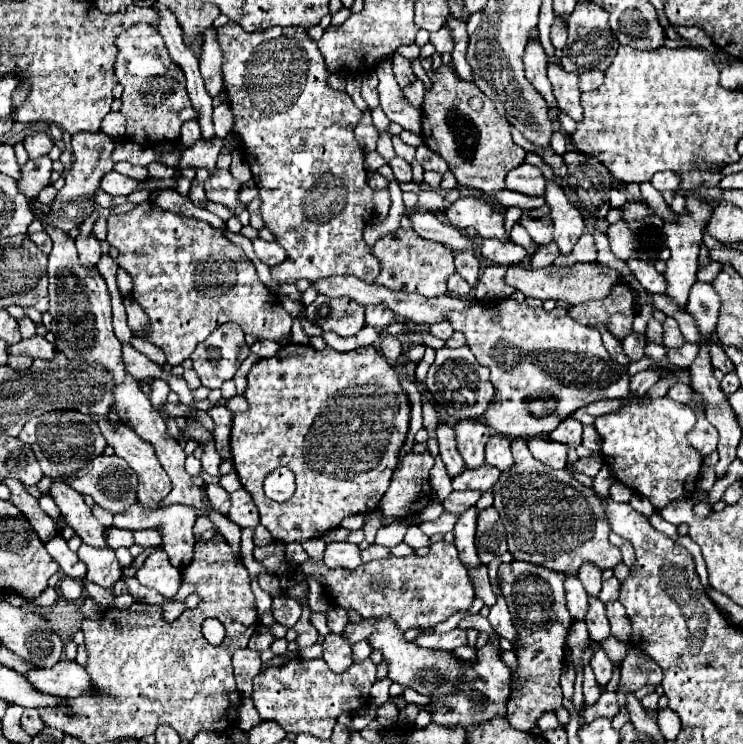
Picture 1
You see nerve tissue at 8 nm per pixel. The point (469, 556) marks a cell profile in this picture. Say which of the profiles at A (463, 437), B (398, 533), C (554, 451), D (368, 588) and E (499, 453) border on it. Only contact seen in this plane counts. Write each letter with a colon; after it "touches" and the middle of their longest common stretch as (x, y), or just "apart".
A: apart
B: apart
C: apart
D: touches (459, 556)
E: apart

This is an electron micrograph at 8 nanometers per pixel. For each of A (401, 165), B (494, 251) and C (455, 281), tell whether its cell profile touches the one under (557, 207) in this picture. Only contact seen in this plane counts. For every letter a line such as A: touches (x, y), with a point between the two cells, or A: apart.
A: apart
B: apart
C: apart

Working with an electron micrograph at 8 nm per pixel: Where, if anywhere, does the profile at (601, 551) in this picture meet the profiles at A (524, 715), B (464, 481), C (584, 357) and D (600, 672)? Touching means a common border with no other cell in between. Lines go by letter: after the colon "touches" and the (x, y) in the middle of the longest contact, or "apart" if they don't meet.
A: touches (541, 565)
B: touches (496, 481)
C: touches (519, 438)
D: apart

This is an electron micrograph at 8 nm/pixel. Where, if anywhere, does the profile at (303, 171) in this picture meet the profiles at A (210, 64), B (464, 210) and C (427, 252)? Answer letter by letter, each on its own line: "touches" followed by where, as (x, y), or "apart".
A: touches (222, 59)
B: apart
C: touches (378, 263)

